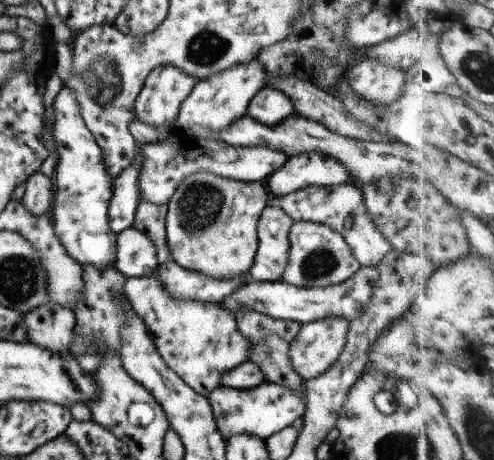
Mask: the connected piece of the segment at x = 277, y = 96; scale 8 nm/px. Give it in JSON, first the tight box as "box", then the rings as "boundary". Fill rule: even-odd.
{"box":[246,88,295,125],"boundary":[[[262,88],[249,101],[246,115],[262,125],[276,125],[295,114],[294,104],[282,90]]]}

